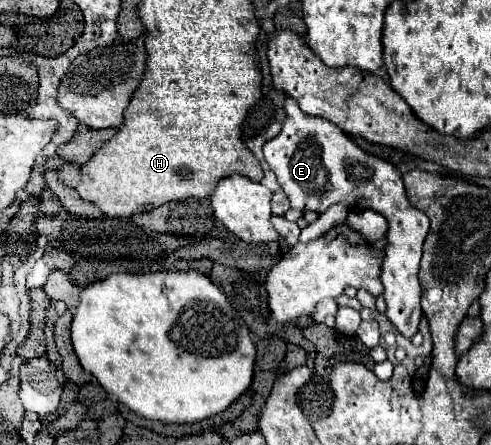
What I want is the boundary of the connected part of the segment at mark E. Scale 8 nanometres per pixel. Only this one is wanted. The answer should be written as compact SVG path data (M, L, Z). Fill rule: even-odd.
M291 97L285 99L283 111L283 129L277 137L263 145L265 161L277 175L277 181L289 197L293 209L323 213L327 207L331 207L331 203L347 203L349 209L373 209L389 221L381 269L381 281L385 287L383 297L387 303L385 315L403 337L411 339L417 333L423 315L419 303L421 285L417 279L417 271L423 241L429 231L427 215L409 203L401 173L395 165L363 151L355 143L355 139L349 137L343 129L335 127L335 123L305 115Z

